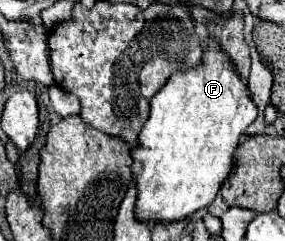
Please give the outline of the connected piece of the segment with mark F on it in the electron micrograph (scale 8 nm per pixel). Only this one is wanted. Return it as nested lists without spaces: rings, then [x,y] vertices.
[[[206,39],[200,65],[184,71],[174,71],[150,101],[150,117],[138,135],[138,147],[132,151],[132,179],[136,183],[136,217],[146,223],[176,223],[198,209],[210,207],[224,179],[234,167],[234,151],[246,133],[246,127],[256,119],[256,105],[250,97],[248,83],[238,75],[234,61],[224,53],[220,43]]]

